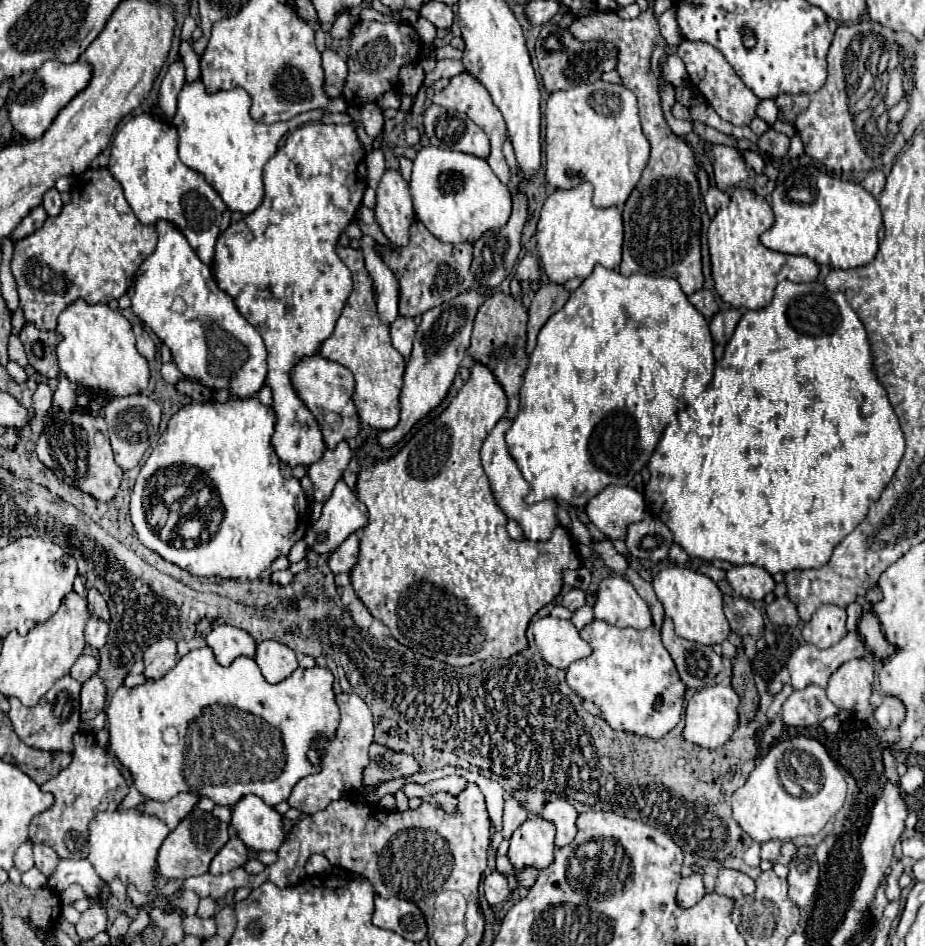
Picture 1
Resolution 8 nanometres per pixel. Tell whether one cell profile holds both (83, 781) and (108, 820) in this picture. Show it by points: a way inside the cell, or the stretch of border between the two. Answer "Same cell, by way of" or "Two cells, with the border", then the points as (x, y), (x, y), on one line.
Two cells, with the border (87, 858), (89, 850), (89, 823), (95, 818), (95, 815), (97, 813), (103, 811), (116, 811), (121, 806)

